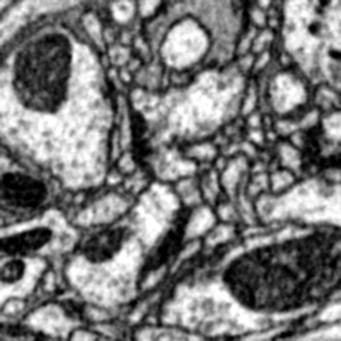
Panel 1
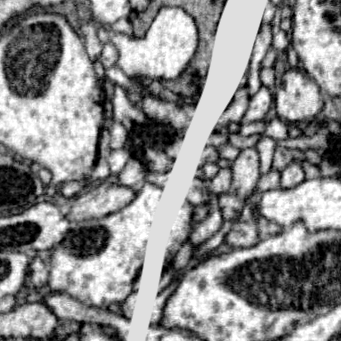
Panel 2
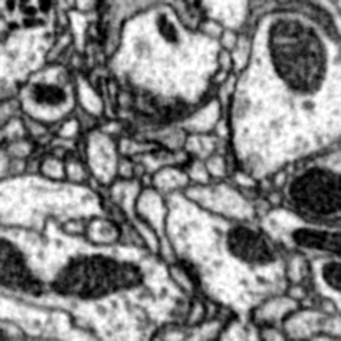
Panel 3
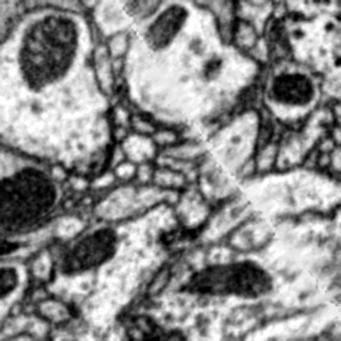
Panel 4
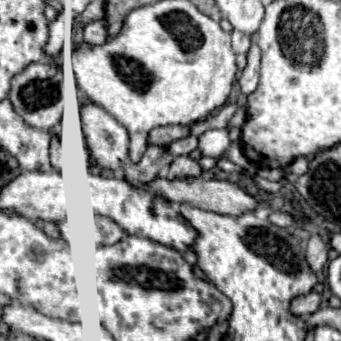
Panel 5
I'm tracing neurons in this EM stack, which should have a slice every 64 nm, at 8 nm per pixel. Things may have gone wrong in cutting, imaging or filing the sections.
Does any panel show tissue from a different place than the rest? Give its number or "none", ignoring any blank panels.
none

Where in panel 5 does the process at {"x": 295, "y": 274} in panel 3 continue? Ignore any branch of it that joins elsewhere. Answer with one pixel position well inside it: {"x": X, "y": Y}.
{"x": 316, "y": 251}

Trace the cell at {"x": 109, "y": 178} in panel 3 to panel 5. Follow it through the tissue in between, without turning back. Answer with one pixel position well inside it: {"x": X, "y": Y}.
{"x": 108, "y": 141}

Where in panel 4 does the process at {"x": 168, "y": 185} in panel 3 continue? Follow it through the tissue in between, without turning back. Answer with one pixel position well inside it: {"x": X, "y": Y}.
{"x": 166, "y": 178}

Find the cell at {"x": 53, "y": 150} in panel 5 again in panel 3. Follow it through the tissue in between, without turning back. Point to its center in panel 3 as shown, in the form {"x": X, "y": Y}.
{"x": 74, "y": 171}

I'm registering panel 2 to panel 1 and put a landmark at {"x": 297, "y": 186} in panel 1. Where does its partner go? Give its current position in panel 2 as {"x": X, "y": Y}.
{"x": 303, "y": 188}

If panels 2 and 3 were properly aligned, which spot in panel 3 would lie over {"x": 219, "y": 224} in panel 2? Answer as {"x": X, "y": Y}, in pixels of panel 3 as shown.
{"x": 133, "y": 220}

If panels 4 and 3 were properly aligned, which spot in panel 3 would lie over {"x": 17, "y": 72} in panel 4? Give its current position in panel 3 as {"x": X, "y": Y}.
{"x": 326, "y": 67}

